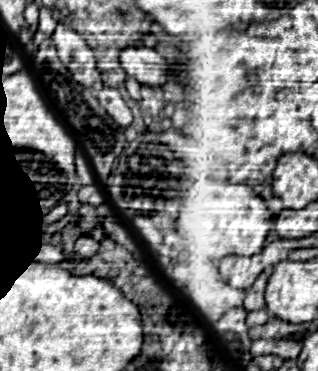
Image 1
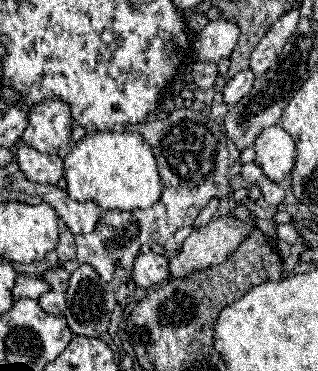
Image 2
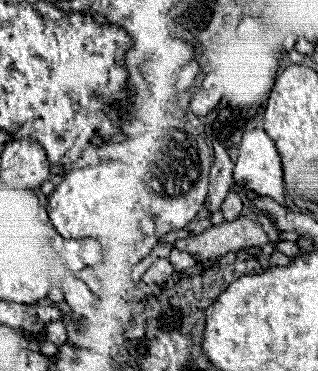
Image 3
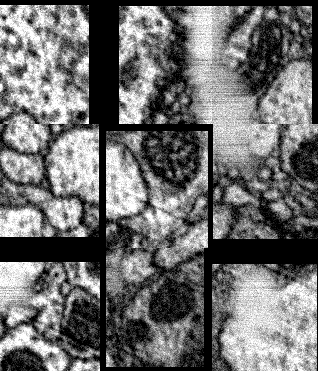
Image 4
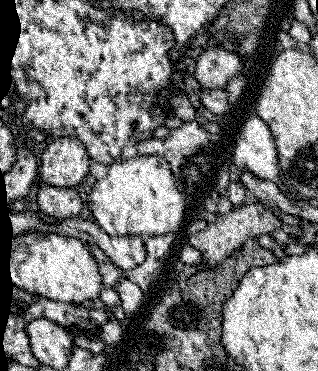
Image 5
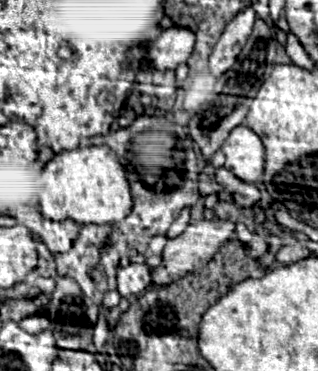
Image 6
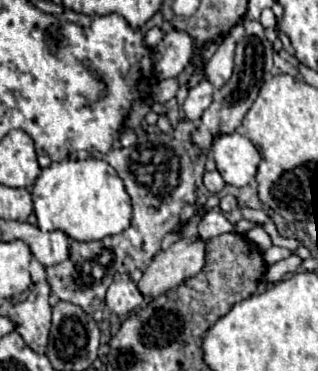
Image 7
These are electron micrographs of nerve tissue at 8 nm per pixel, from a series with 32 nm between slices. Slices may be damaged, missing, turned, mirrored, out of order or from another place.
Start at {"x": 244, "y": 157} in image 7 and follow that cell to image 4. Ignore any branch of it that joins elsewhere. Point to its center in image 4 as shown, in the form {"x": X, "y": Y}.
{"x": 260, "y": 129}

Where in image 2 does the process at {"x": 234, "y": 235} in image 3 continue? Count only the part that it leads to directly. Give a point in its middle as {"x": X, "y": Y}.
{"x": 212, "y": 245}

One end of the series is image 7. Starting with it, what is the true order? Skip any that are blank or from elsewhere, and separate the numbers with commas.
7, 4, 2, 6, 1, 5, 3

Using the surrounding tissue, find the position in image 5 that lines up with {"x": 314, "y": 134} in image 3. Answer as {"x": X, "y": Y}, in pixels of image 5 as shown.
{"x": 309, "y": 117}

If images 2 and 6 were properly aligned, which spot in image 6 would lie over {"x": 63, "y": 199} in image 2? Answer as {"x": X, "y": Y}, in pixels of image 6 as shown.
{"x": 36, "y": 219}

